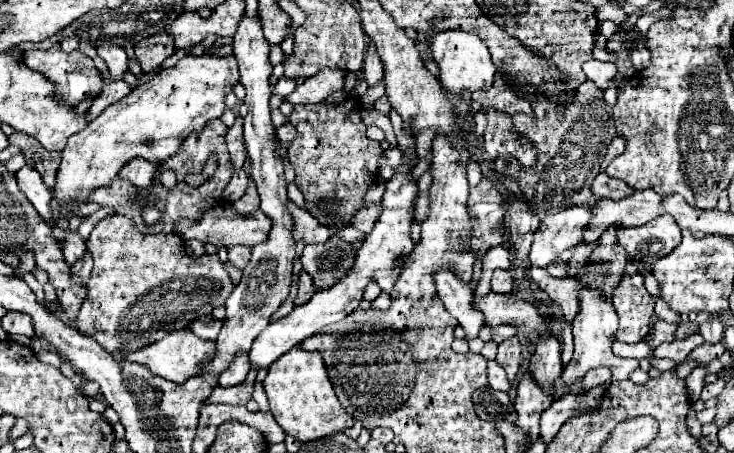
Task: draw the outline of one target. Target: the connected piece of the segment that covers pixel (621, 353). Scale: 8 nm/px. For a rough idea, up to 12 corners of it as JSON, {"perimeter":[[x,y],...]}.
{"perimeter":[[616,340],[618,358],[652,360],[654,350],[644,340],[624,344]]}

